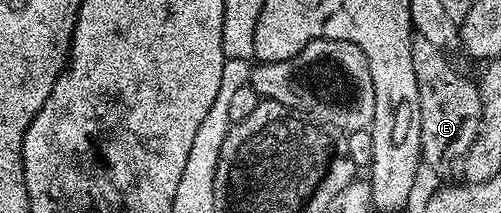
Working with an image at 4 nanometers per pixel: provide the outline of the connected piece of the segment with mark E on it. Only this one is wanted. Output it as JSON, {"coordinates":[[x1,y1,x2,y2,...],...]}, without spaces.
{"coordinates":[[418,36,409,46,411,67,415,67,415,83,419,87,419,115,421,116,421,156,424,164,437,165,444,157,464,158,465,152,477,138,477,122,481,119,481,91,476,80,468,81,449,66,444,52,436,49,427,39]]}

